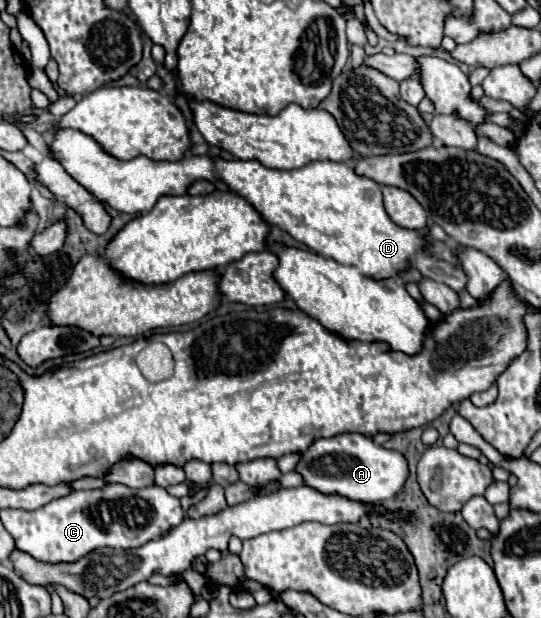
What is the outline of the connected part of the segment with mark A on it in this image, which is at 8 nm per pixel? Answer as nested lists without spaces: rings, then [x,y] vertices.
[[[341,434],[335,438],[319,438],[309,450],[299,454],[301,460],[295,466],[295,472],[303,476],[303,484],[321,492],[321,494],[339,494],[355,502],[381,502],[393,498],[407,480],[407,460],[383,446],[373,444],[373,440],[361,434]]]

